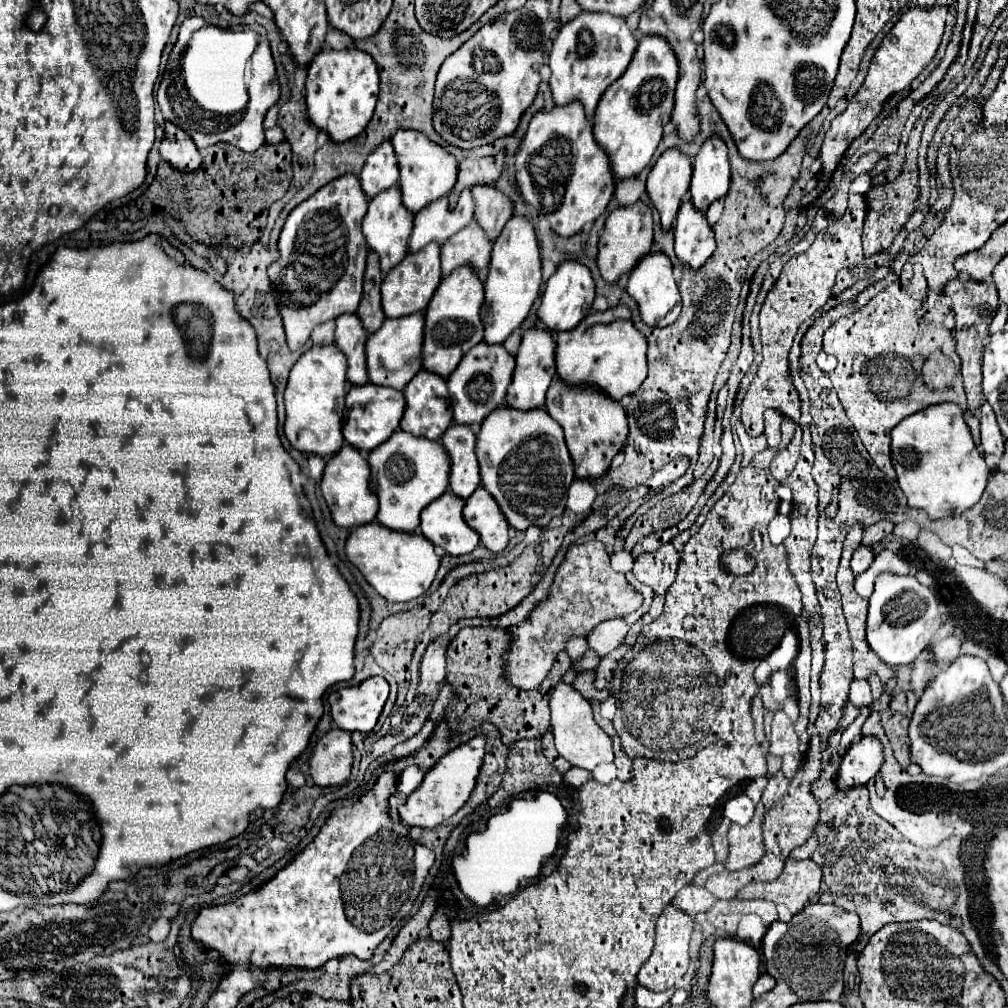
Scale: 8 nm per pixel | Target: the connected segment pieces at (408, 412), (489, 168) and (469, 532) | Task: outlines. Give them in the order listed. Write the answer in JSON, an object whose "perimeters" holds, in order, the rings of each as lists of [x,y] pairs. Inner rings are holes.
{"perimeters":[[[[422,368],[408,382],[408,386],[404,390],[404,396],[406,396],[406,410],[404,410],[404,418],[400,422],[400,428],[404,432],[414,434],[414,436],[424,436],[428,440],[440,440],[440,434],[444,434],[444,430],[452,424],[452,406],[448,402],[446,380],[438,374]]],[[[486,156],[486,158],[464,158],[458,166],[458,182],[450,192],[450,206],[454,208],[458,202],[458,196],[464,188],[472,188],[476,184],[494,184],[500,176],[500,168],[494,162],[494,156]]],[[[444,492],[438,500],[422,510],[420,532],[434,542],[434,546],[444,548],[452,556],[468,554],[480,544],[480,534],[466,526],[462,516],[464,500],[456,494]]]]}

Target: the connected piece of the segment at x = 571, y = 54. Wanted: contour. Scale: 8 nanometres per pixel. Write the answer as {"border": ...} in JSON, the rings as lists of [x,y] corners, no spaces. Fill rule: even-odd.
{"border":[[[580,12],[574,20],[562,24],[550,50],[550,88],[554,104],[562,106],[580,100],[588,118],[592,118],[604,90],[628,68],[636,44],[638,40],[626,26],[626,20],[608,12]]]}

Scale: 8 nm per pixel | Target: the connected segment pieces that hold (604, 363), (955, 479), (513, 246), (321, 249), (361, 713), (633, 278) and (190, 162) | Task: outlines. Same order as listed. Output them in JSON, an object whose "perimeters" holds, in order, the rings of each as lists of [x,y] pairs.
{"perimeters":[[[[614,306],[604,312],[590,312],[580,326],[556,334],[556,370],[568,384],[592,384],[610,398],[620,400],[640,388],[648,374],[646,336],[634,328],[628,306]]],[[[952,402],[928,406],[926,410],[920,410],[918,414],[904,418],[892,430],[892,464],[898,476],[898,484],[908,498],[908,506],[926,510],[932,520],[962,514],[964,510],[974,506],[980,500],[990,476],[990,468],[986,466],[984,456],[978,452],[972,434],[968,430],[968,424],[964,422],[962,408]]],[[[514,214],[500,236],[494,240],[492,250],[492,262],[490,272],[486,278],[486,306],[490,306],[488,312],[488,324],[484,330],[484,342],[488,344],[500,344],[504,342],[528,316],[542,284],[542,258],[540,258],[540,244],[536,240],[534,226],[528,218]]],[[[344,174],[290,212],[278,240],[280,260],[268,268],[268,276],[280,298],[290,350],[304,346],[316,324],[358,310],[368,254],[362,234],[366,206],[368,198],[360,180],[354,174]]],[[[372,676],[358,686],[334,690],[328,696],[332,720],[348,732],[372,732],[388,700],[388,682]]],[[[648,252],[630,272],[630,280],[628,280],[628,294],[638,302],[640,306],[640,316],[646,324],[650,326],[668,326],[672,324],[678,314],[680,314],[680,292],[678,292],[678,284],[672,276],[672,262],[664,252]]],[[[166,122],[164,140],[160,144],[160,156],[162,160],[170,162],[174,168],[186,170],[186,172],[196,170],[202,162],[200,152],[192,142],[192,138],[172,122]]]]}

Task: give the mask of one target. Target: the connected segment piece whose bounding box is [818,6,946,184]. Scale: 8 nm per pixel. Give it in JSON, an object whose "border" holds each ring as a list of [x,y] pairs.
{"border":[[[912,8],[908,12],[902,14],[902,18],[892,26],[892,30],[886,34],[886,38],[882,40],[880,48],[876,50],[866,80],[860,86],[860,92],[850,104],[848,108],[836,116],[830,124],[830,128],[826,130],[824,136],[824,144],[820,148],[820,160],[822,160],[822,170],[818,174],[818,182],[826,184],[830,182],[838,162],[842,160],[844,152],[848,150],[848,146],[870,126],[870,122],[880,114],[884,102],[902,92],[904,88],[910,86],[910,82],[932,62],[934,54],[938,52],[938,46],[942,42],[942,34],[944,34],[944,22],[946,22],[946,10],[944,8],[932,8],[932,10],[922,10],[922,8]]]}

